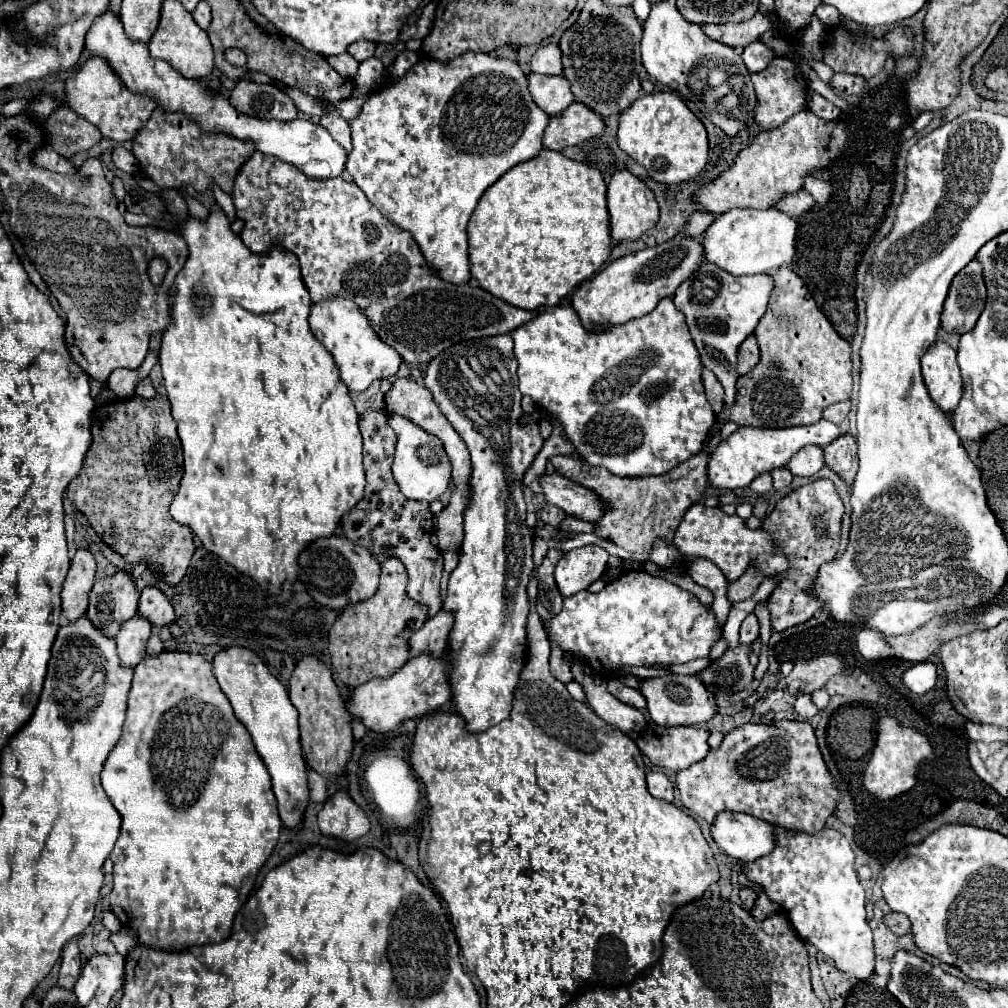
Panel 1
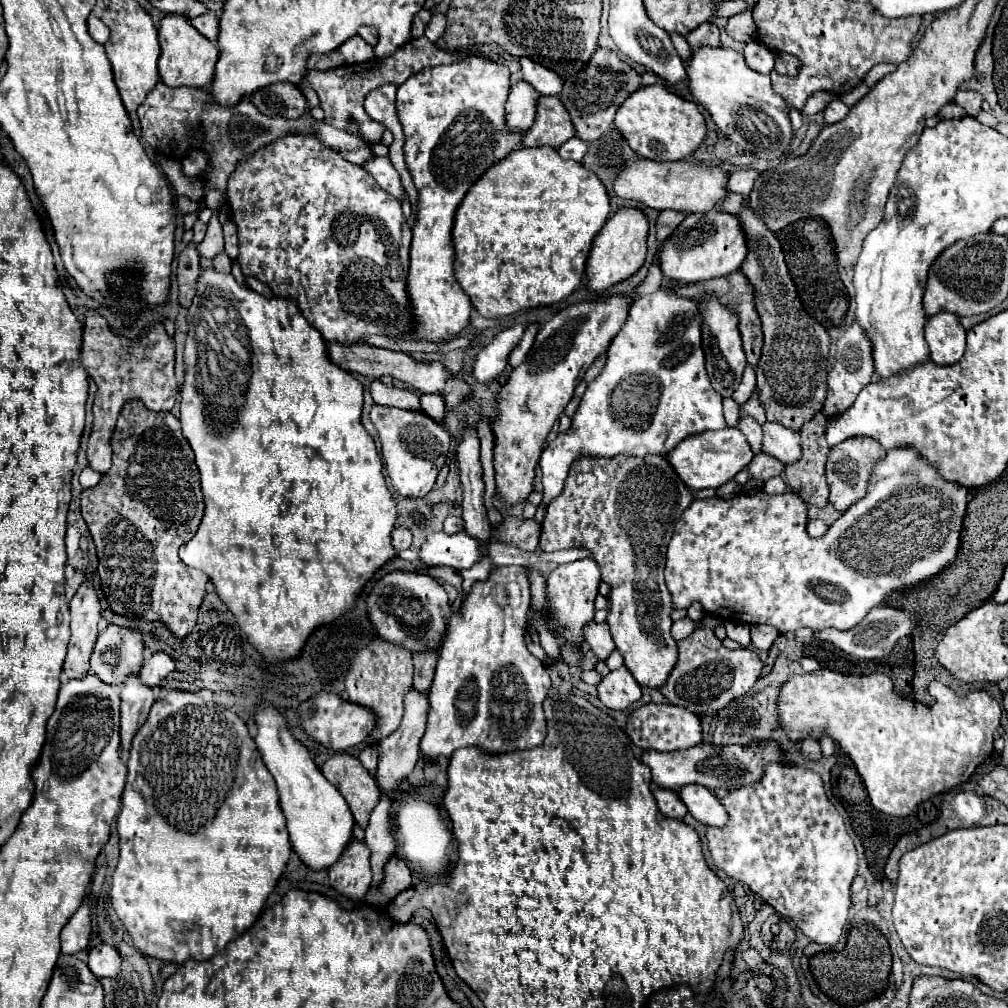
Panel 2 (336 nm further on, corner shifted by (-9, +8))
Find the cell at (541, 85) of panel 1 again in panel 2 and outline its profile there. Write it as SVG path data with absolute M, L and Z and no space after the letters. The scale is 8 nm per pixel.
M516 82L510 90L508 102L506 102L506 122L512 130L520 130L526 132L534 118L536 118L536 98L540 98L536 94L536 90L532 90L532 86L526 86L528 82Z

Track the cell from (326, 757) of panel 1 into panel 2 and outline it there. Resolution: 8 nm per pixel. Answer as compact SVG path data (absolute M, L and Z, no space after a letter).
M352 754L330 756L322 764L322 774L340 790L354 820L366 828L372 808L380 802L380 790L374 776Z

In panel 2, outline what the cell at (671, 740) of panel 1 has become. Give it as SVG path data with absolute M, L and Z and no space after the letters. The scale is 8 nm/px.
M644 704L628 716L626 734L630 740L642 750L658 750L658 752L674 752L682 748L692 748L702 742L702 722L698 714L684 710L674 704Z

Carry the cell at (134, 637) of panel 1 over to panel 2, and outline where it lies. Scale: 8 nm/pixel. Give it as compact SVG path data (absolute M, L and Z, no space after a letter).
M132 674L128 682L124 682L120 690L122 700L122 720L120 720L120 736L122 736L122 750L130 748L130 742L136 734L136 730L144 724L148 718L150 706L154 702L154 692L150 686L144 686L138 678L138 674Z

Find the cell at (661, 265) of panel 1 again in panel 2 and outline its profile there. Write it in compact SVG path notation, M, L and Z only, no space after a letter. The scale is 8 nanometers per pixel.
M616 294L606 300L576 302L560 310L538 330L526 362L512 370L508 384L498 396L500 414L494 424L496 488L508 504L516 504L532 492L536 464L552 424L572 400L574 388L580 384L588 366L608 350L624 326L632 302L632 294Z

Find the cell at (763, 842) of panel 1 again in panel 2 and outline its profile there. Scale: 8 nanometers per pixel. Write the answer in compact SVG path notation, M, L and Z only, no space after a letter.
M690 784L678 790L680 800L686 804L688 812L706 826L722 828L728 822L728 812L724 810L722 802L704 786Z

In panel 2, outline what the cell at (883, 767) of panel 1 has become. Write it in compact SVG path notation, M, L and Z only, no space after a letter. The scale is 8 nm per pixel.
M832 670L810 672L806 676L794 676L782 686L778 712L780 722L792 740L802 740L808 734L816 738L822 734L832 736L856 764L872 806L884 814L904 818L932 794L948 792L950 788L964 784L972 772L992 754L994 730L1000 724L1000 704L982 690L972 692L966 698L956 696L954 690L940 680L928 683L929 694L924 696L922 702L900 698L896 692L892 692L892 685L890 676L878 672L870 676L846 676Z

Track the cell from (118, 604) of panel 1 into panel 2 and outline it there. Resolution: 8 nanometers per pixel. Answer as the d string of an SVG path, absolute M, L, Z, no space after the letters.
M108 624L94 646L90 672L102 682L122 684L128 674L136 674L144 660L142 634L132 628Z

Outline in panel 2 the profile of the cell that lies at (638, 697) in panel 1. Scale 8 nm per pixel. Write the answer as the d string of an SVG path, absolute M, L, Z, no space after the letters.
M626 666L610 672L604 676L604 680L598 686L598 696L604 702L604 706L614 708L614 710L624 710L636 700L640 700L642 690L640 684L632 678Z

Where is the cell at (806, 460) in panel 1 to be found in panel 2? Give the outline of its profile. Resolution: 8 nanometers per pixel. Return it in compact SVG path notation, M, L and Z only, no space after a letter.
M766 422L762 426L764 430L764 442L762 442L762 450L774 458L778 458L784 464L792 464L798 462L802 450L800 450L800 432L796 430L788 430L780 424L774 422Z

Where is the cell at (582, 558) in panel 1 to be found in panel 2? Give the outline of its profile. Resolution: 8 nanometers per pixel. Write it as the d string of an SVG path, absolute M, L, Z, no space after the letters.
M582 558L576 562L560 564L550 572L546 582L548 582L546 598L548 598L550 624L566 628L564 636L572 642L582 644L584 642L582 626L594 618L594 598L598 594L598 584L600 584L600 568L596 566L596 560Z

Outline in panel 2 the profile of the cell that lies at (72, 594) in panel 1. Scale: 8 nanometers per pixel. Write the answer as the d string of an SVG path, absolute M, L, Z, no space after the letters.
M92 580L80 584L78 592L70 600L72 614L72 638L68 644L68 654L64 660L64 680L82 678L90 670L90 654L98 636L100 622L100 598Z

